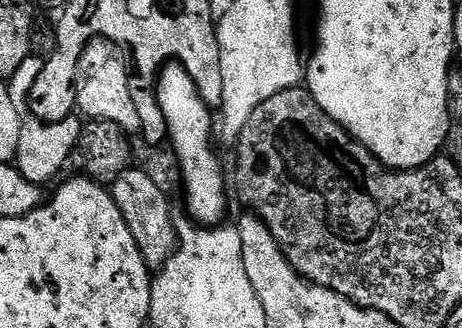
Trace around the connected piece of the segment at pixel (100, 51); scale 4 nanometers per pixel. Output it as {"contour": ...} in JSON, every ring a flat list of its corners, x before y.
{"contour":[[97,37,90,41,79,60,79,70,75,80,75,103,78,112,84,118,93,121,117,123,129,135,140,132,137,119,137,106,133,104,133,95,129,91,129,61,124,50,114,41]]}

